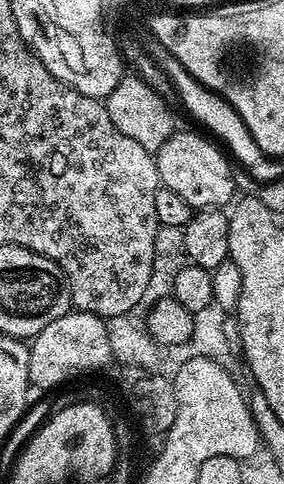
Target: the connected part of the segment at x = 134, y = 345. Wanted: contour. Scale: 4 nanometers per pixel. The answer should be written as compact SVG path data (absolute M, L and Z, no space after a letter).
M213 302L200 313L193 315L191 340L182 344L166 346L153 342L151 334L147 331L145 317L139 314L132 311L107 319L107 336L110 339L112 357L119 365L138 366L144 368L147 373L174 378L188 360L214 358L219 362L223 361L233 350L235 352L239 341L235 317L228 314L225 318L226 310L218 302Z

